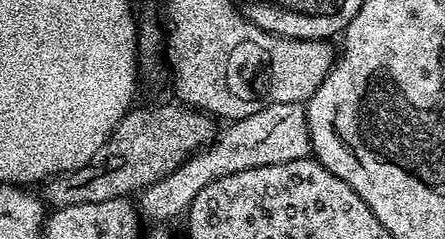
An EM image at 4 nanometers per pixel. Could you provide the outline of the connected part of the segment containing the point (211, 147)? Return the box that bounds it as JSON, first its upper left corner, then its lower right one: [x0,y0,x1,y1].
[139,102,310,221]

